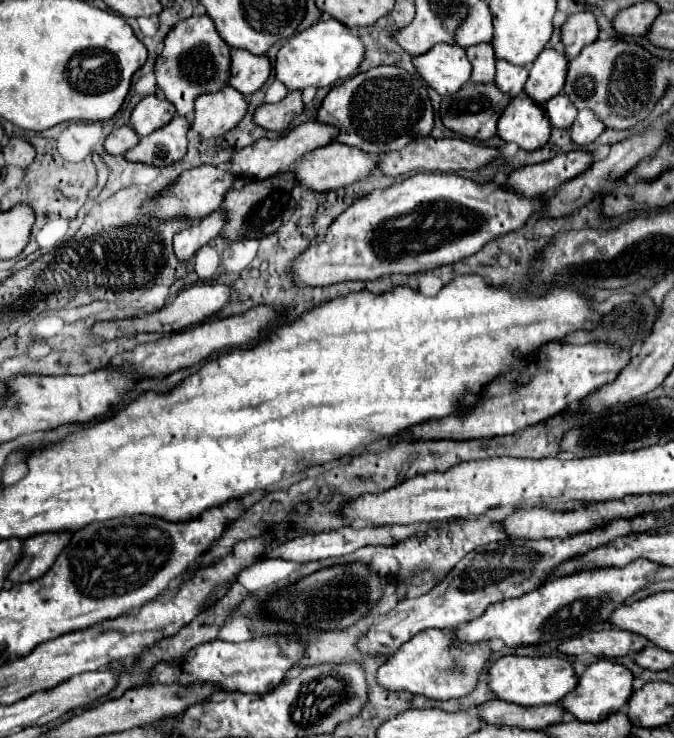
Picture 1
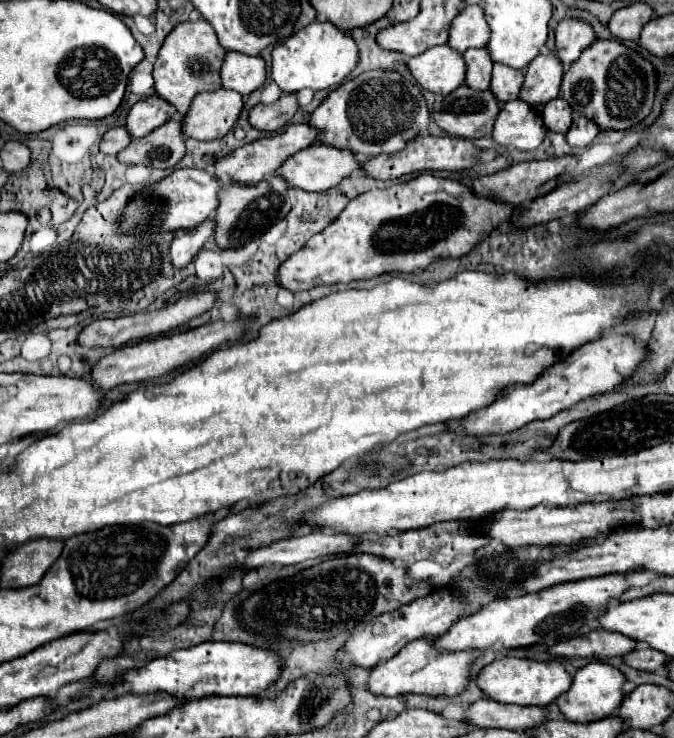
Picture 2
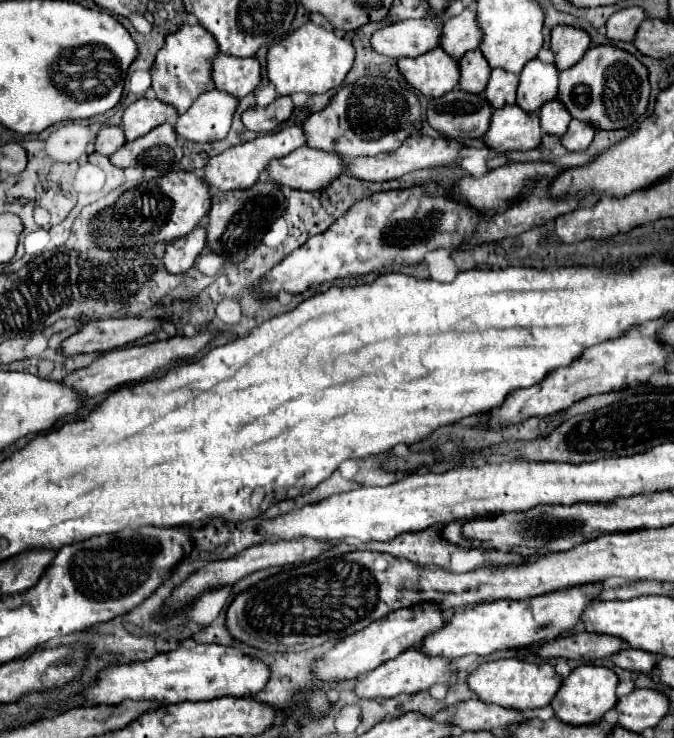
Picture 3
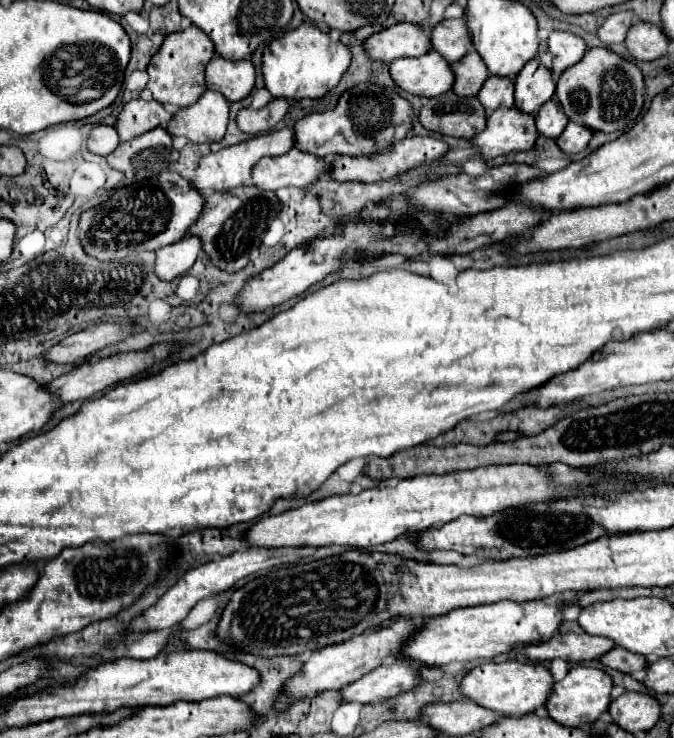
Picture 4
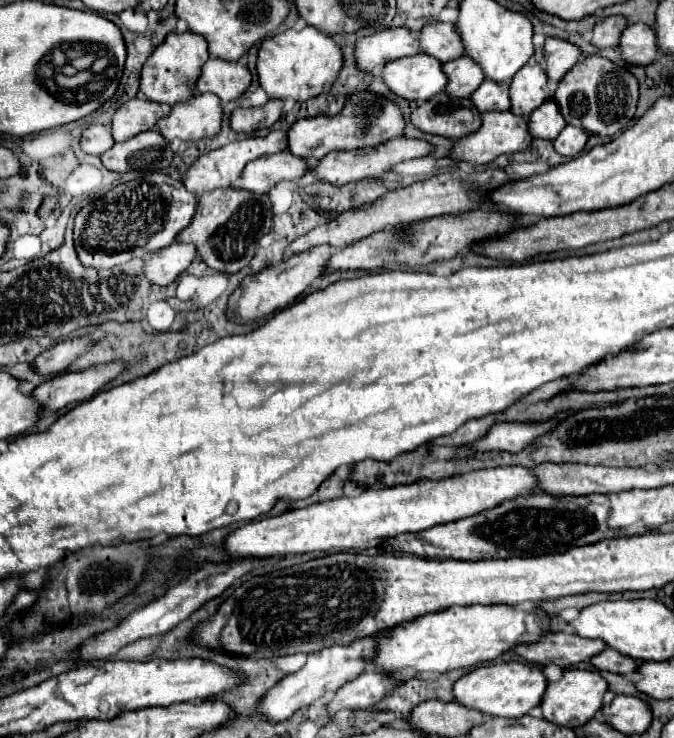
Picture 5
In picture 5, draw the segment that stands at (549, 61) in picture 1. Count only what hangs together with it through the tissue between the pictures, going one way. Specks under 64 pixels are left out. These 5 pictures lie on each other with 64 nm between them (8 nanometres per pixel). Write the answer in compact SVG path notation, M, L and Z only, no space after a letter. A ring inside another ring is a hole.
M528 62L516 76L512 78L510 84L510 98L512 98L512 112L518 116L530 116L544 100L548 100L546 94L546 84L548 84L548 74L544 68L536 62Z

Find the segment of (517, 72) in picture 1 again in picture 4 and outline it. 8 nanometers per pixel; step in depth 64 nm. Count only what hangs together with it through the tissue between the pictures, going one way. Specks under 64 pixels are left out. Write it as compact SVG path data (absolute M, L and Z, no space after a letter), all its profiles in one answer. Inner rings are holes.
M490 76L482 90L478 92L480 102L484 104L486 112L492 114L496 108L514 106L514 80L504 80L502 76Z

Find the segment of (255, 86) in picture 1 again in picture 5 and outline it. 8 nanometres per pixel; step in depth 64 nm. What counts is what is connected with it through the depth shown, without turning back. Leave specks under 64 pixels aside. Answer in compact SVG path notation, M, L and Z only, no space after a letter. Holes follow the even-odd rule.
M210 58L202 66L200 80L196 84L198 92L212 92L222 102L240 98L252 84L252 74L246 64L240 62L226 62Z

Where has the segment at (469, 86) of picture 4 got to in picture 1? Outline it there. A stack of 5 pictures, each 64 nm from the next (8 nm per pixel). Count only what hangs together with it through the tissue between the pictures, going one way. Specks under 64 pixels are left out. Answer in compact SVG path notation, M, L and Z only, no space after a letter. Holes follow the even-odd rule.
M474 44L466 48L468 60L472 62L472 80L486 84L496 76L496 56L492 52L492 44Z

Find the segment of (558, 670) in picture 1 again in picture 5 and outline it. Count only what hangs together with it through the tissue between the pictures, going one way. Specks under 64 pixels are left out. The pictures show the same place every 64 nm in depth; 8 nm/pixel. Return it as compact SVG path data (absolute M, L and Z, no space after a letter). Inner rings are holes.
M502 662L502 664L478 666L470 670L468 674L464 674L454 684L454 696L460 704L480 710L482 714L502 716L502 718L520 718L540 704L546 686L548 686L548 680L542 668L534 664L524 664L524 662Z

